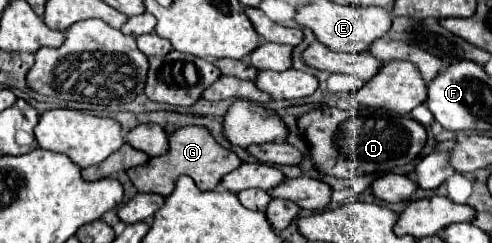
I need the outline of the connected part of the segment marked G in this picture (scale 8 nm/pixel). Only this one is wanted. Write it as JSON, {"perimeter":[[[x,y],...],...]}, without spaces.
{"perimeter":[[[204,126],[178,128],[168,138],[168,142],[170,142],[168,154],[150,158],[144,166],[136,166],[136,168],[128,170],[128,176],[134,182],[134,186],[138,188],[138,192],[154,192],[154,194],[170,196],[176,188],[178,176],[182,176],[182,174],[188,174],[200,190],[214,190],[224,174],[236,170],[242,164],[242,160],[232,150],[220,146],[216,142],[216,138],[210,134],[210,130]]]}

